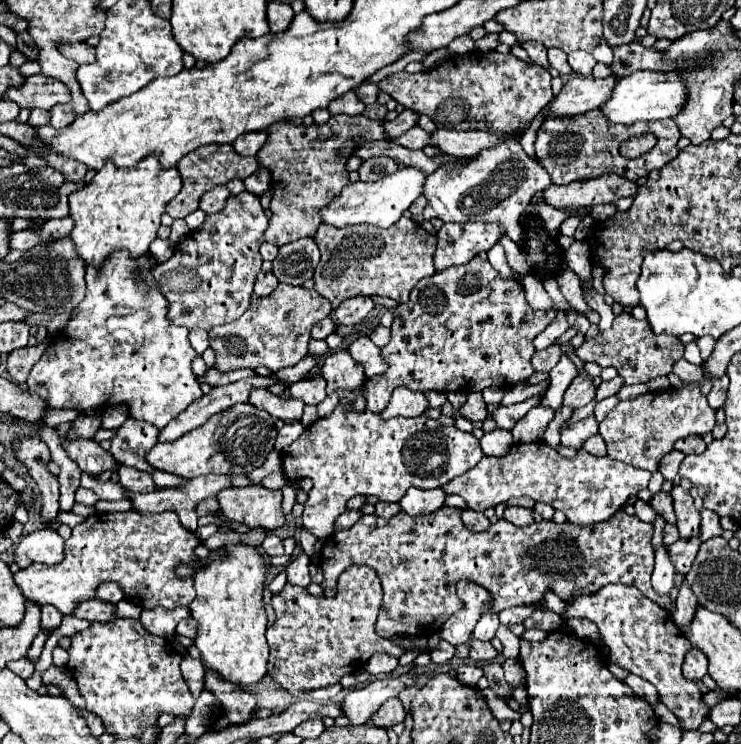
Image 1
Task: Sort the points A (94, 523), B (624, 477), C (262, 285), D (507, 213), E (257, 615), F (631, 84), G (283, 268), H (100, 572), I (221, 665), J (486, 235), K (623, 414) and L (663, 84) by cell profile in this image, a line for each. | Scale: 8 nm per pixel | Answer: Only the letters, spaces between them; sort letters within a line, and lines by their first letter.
A H
B
C
D
E I
F L
G
J
K

